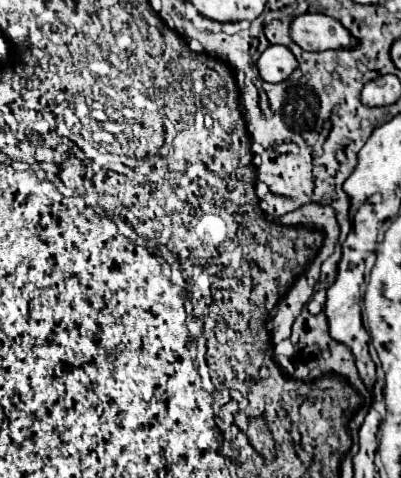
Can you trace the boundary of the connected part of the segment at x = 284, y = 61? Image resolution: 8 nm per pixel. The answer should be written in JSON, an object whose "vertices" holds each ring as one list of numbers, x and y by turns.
{"vertices":[[272,45,268,47,260,59,258,59,258,71,260,77,268,83,280,83,286,81,292,71,298,67,296,57,292,55,292,51,284,45]]}

